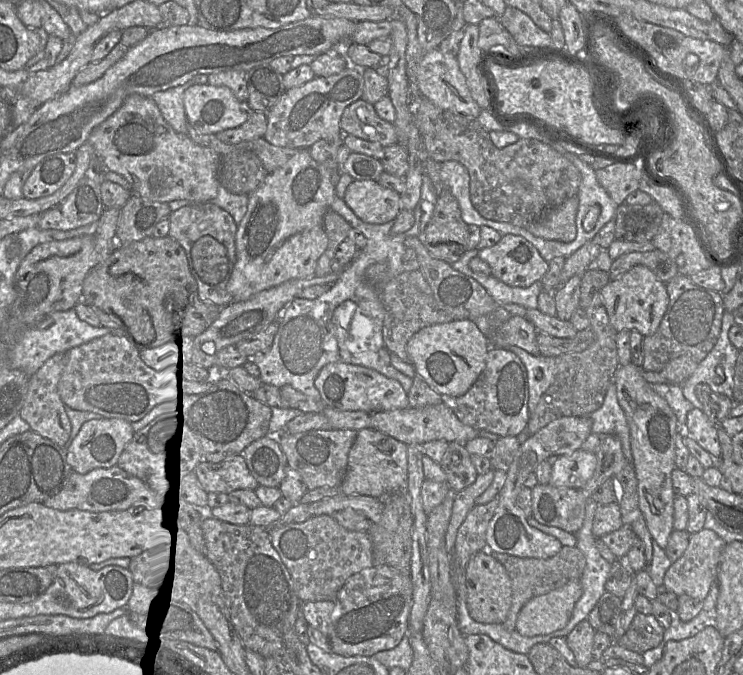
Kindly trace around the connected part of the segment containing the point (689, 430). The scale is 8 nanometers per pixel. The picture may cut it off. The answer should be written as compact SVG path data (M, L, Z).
M694 407L688 412L685 429L687 436L695 440L715 460L720 459L721 447L717 428L709 422L702 410Z

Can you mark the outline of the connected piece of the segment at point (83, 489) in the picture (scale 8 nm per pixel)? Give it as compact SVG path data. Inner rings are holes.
M118 465L96 468L86 474L72 471L61 490L43 503L57 510L84 510L89 512L121 511L130 507L157 506L153 491L139 478L125 472Z

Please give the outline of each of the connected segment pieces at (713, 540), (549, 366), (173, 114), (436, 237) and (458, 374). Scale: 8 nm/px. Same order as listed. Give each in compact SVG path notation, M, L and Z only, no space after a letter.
M702 529L690 535L688 547L682 556L673 562L664 576L663 585L675 595L687 595L704 601L711 585L717 580L718 568L726 543L712 530Z
M506 347L523 362L528 374L528 410L534 412L541 396L552 385L557 375L557 359L552 356L532 355L517 347Z
M194 80L154 93L151 98L157 105L165 121L178 133L187 135L187 117L185 114L183 96L187 88L194 85Z
M448 189L438 193L432 217L420 241L434 258L448 264L458 261L467 251L468 225L462 220L458 202Z
M453 319L446 323L422 328L407 343L407 354L416 375L446 399L464 395L486 366L491 345L487 337L470 319Z

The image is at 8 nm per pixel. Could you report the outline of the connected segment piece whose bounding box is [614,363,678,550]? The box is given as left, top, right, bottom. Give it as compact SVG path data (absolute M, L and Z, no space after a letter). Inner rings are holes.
M630 363L618 366L614 374L616 394L630 431L633 467L638 482L638 504L647 528L657 544L666 549L674 524L672 472L676 468L675 437L678 433L676 415L667 401L643 378L642 368Z

